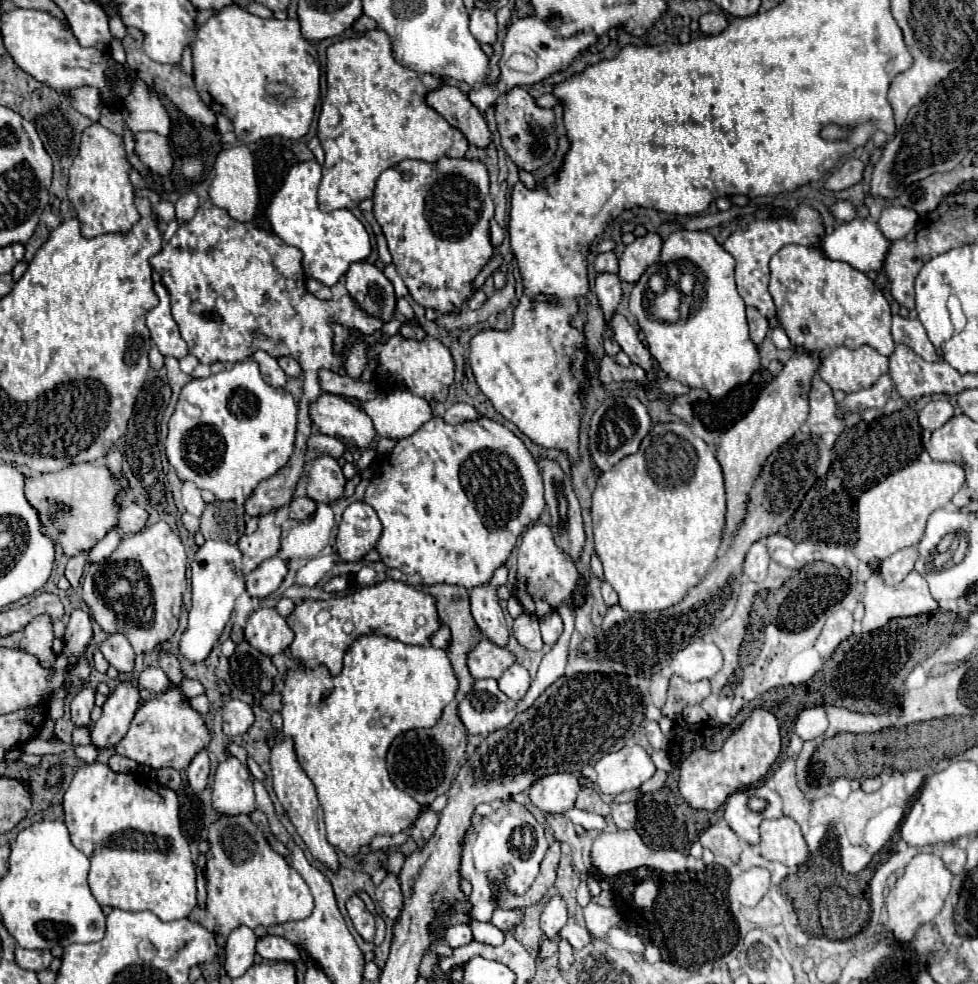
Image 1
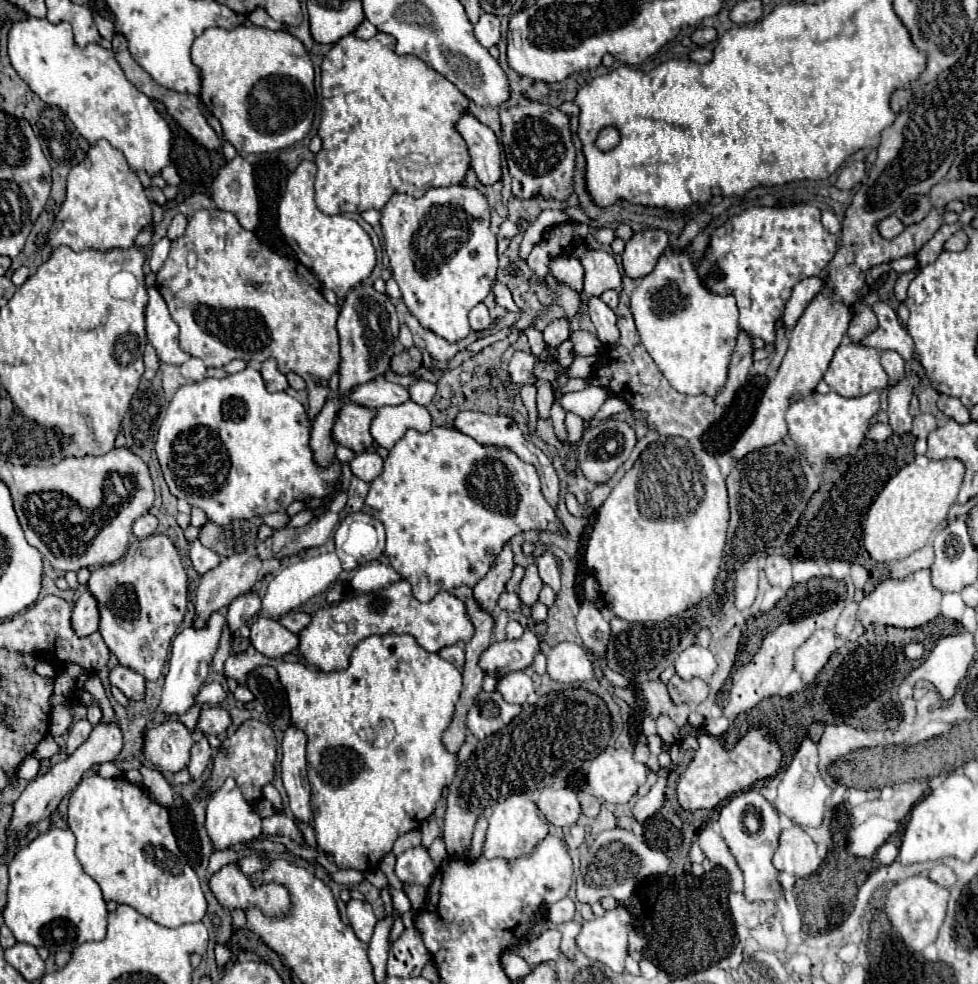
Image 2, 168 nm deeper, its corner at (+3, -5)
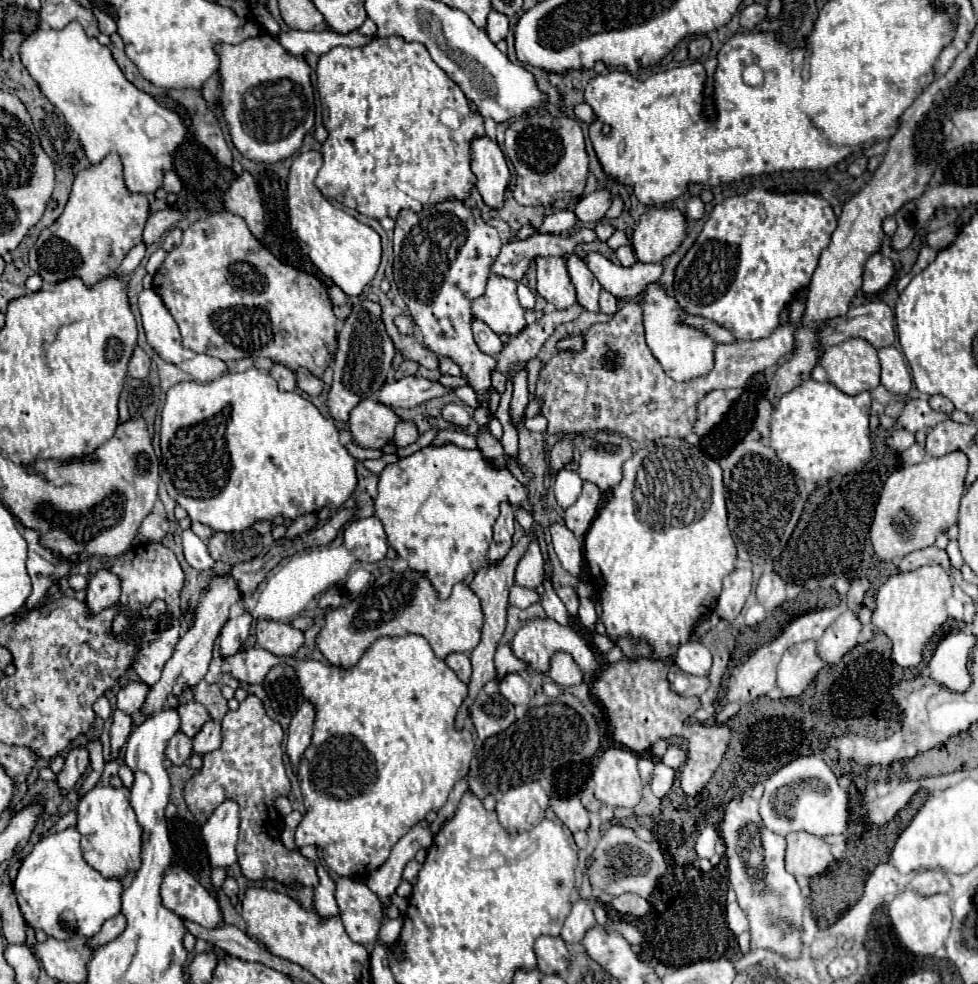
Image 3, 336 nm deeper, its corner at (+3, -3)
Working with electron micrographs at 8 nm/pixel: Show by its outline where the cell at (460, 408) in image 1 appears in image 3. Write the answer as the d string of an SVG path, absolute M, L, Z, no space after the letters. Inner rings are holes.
M522 369L514 375L512 379L514 383L514 393L512 393L512 403L510 403L510 413L512 413L512 421L518 423L518 419L524 415L524 409L530 401L530 391L528 391L528 371Z

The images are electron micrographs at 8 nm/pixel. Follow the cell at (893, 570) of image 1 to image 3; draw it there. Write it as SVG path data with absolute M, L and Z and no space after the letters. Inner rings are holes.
M924 547L920 551L914 551L906 557L902 557L898 563L898 569L900 571L914 571L922 565L942 565L944 569L948 569L950 561L948 561L946 551L942 551L938 547Z

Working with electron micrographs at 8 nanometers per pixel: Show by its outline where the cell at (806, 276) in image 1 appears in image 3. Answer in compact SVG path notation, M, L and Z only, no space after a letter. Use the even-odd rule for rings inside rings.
M886 347L880 353L880 361L882 361L882 385L890 393L906 395L910 391L912 377L902 351L898 351L896 347Z

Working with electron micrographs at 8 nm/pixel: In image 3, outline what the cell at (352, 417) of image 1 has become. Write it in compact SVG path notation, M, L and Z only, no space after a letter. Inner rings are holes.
M364 399L350 413L350 431L358 445L382 449L392 443L392 433L402 419L384 403Z

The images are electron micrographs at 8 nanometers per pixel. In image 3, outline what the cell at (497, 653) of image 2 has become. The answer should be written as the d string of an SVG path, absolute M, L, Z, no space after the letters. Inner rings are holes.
M536 617L536 619L526 621L526 623L518 629L518 633L516 633L514 641L512 641L512 651L514 651L514 655L516 655L518 659L522 659L522 661L528 663L530 667L534 667L538 673L546 673L546 671L550 669L552 657L554 657L556 653L560 653L560 651L572 655L574 663L578 665L578 669L580 669L582 673L598 673L598 671L604 671L606 667L618 663L618 661L624 657L624 653L622 653L622 649L620 649L618 645L614 645L608 653L598 653L598 651L592 647L592 643L590 643L588 639L584 639L574 627L560 625L558 621L548 619L548 617L546 617L546 619Z

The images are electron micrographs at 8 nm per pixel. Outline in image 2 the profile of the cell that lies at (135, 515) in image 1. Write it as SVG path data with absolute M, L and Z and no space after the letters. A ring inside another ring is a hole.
M146 513L146 515L142 515L140 519L134 521L132 533L134 533L138 539L144 539L144 537L148 537L148 535L152 535L152 533L156 531L156 525L158 525L158 519L156 519L154 515Z

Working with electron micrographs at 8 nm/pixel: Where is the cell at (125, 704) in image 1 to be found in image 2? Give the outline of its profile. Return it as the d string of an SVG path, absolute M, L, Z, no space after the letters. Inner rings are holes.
M110 721L110 723L98 723L94 725L90 737L72 753L68 755L68 759L56 763L54 767L50 767L48 773L44 775L38 775L34 781L28 783L28 787L22 791L22 795L18 797L18 801L14 803L14 815L12 815L12 821L10 821L10 831L12 833L18 833L18 835L24 835L28 831L30 825L46 819L56 807L58 803L62 801L64 795L68 795L82 779L82 775L96 763L106 763L106 761L114 761L120 751L124 747L124 741L122 741L122 729L116 721Z

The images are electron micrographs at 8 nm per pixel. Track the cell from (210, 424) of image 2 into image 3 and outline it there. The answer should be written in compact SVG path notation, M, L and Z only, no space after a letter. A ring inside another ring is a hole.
M250 367L244 373L226 373L220 379L214 379L210 383L198 383L198 381L182 381L174 387L170 387L166 395L166 403L162 409L162 431L160 431L160 447L162 447L162 461L164 461L164 473L162 481L166 483L168 495L188 511L188 517L192 521L208 525L212 531L244 531L252 527L258 521L272 521L274 517L284 519L296 519L306 513L318 513L322 507L338 509L348 501L348 497L356 489L356 459L348 453L348 449L340 443L340 429L334 423L332 417L322 415L308 399L304 399L298 393L284 393L278 389L276 381L270 377L270 373L260 371L256 367Z

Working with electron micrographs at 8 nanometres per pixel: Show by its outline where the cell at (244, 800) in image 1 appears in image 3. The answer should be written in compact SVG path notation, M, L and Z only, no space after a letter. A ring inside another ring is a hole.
M224 801L204 823L202 839L212 867L230 867L236 863L238 821L238 805Z

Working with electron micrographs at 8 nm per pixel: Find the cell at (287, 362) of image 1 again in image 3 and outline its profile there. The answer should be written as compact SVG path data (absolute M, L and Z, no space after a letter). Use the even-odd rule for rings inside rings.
M296 369L296 381L298 381L298 387L308 393L310 397L316 397L322 393L322 379L318 379L316 375L308 373L308 369Z

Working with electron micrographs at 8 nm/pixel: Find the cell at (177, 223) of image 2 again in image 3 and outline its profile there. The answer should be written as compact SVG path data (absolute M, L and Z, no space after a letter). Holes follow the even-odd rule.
M181 229L168 231L168 233L164 235L164 239L162 239L162 249L164 249L164 251L172 251L174 247L179 246L182 240L182 233Z

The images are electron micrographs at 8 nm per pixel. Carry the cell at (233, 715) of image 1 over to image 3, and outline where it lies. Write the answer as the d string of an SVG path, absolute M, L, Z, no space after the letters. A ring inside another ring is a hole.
M184 701L184 705L180 705L180 731L184 735L194 737L206 721L208 721L208 713L204 705L196 701Z

